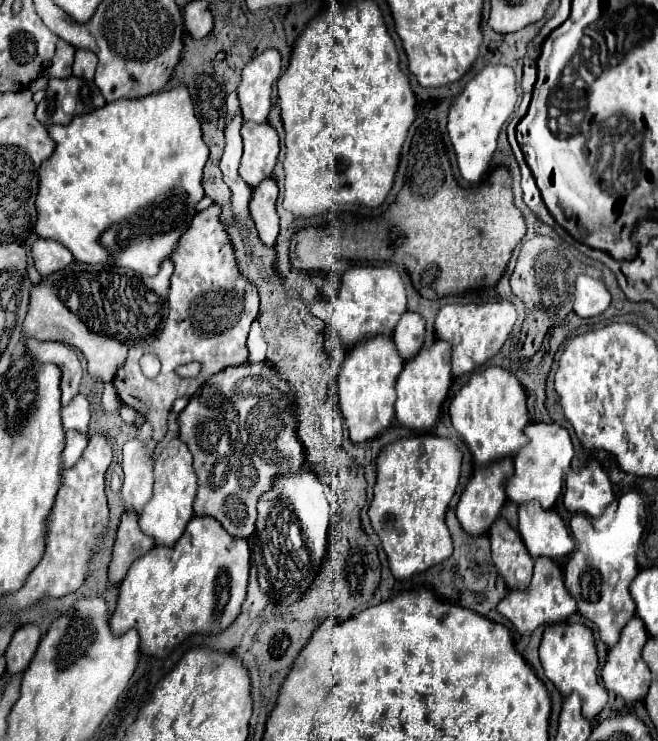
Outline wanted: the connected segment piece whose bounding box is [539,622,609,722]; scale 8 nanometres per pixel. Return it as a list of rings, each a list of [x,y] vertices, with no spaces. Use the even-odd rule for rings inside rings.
[[[551,624],[545,628],[541,646],[539,646],[539,658],[543,672],[547,680],[555,684],[555,688],[561,692],[561,696],[569,696],[571,692],[577,692],[583,702],[583,716],[593,722],[597,714],[607,706],[607,690],[597,680],[597,650],[595,650],[595,638],[591,628],[583,624]]]

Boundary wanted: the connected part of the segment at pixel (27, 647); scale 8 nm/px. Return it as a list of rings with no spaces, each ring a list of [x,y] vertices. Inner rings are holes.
[[[27,624],[13,634],[13,640],[5,652],[9,676],[15,672],[23,672],[29,666],[39,646],[39,640],[41,640],[41,630],[37,624]]]

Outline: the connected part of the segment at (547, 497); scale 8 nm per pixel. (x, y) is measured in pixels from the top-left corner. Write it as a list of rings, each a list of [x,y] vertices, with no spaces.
[[[543,422],[527,424],[525,434],[531,438],[531,442],[523,446],[515,456],[515,476],[509,480],[509,486],[505,488],[507,496],[517,504],[537,500],[543,508],[551,508],[563,490],[563,476],[569,470],[575,454],[571,436],[567,428]]]

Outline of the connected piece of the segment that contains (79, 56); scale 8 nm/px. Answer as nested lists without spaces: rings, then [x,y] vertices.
[[[77,50],[75,52],[75,64],[73,64],[73,74],[81,78],[93,78],[97,68],[97,54],[91,50]]]

